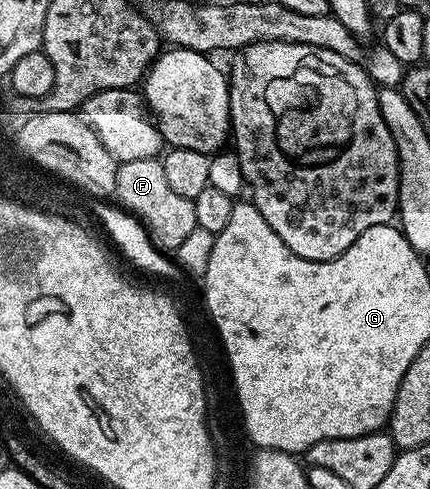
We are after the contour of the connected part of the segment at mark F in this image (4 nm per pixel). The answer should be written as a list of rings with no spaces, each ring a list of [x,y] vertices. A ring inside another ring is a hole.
[[[161,158],[124,161],[116,169],[113,198],[117,206],[129,212],[146,228],[147,235],[161,252],[176,253],[180,245],[198,228],[194,201],[180,197],[171,189]]]

